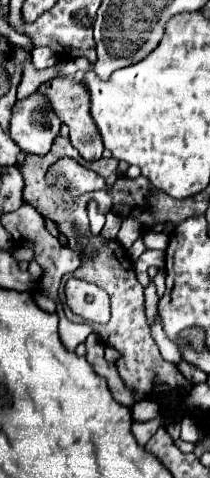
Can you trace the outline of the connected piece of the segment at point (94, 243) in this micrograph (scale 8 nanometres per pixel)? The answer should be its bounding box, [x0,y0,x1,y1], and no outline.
[22,137,192,401]

